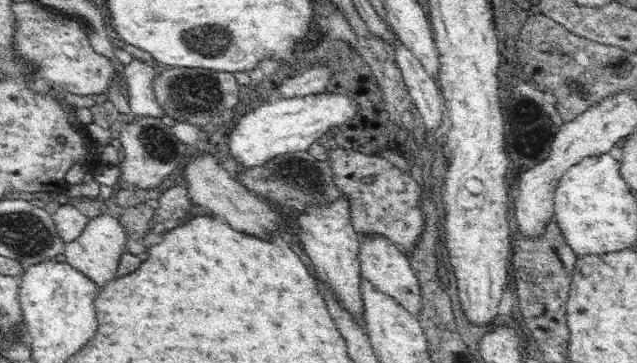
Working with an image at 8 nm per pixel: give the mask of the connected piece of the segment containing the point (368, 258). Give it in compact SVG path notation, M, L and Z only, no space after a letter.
M379 233L362 234L359 239L359 246L358 259L361 277L367 279L372 287L376 287L376 290L396 299L396 302L404 307L405 311L418 317L424 299L419 279L412 269L408 255L400 251L393 241Z

